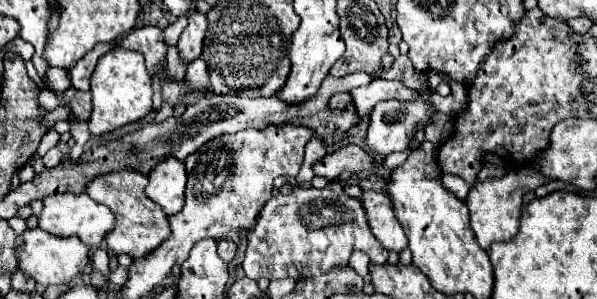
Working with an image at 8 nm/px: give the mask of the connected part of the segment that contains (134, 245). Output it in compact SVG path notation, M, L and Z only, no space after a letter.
M121 169L115 173L95 177L85 189L85 193L91 199L107 205L115 215L115 227L105 235L107 247L115 255L127 253L133 257L143 257L149 251L153 251L169 235L167 215L163 213L163 209L159 205L155 205L145 195L145 185L147 185L147 175L143 175L135 169Z

